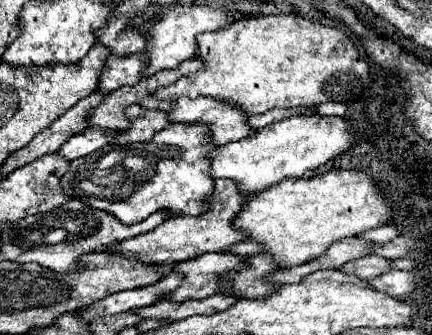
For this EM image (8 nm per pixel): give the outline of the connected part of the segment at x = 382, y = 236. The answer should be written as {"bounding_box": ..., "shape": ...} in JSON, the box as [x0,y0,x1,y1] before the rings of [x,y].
{"bounding_box":[360,225,402,243],"shape":[[[384,225],[384,227],[372,229],[370,233],[362,233],[360,237],[370,239],[370,241],[376,241],[376,243],[388,243],[388,241],[392,241],[394,237],[398,237],[400,231],[402,231],[402,229],[396,227],[396,225]]]}

